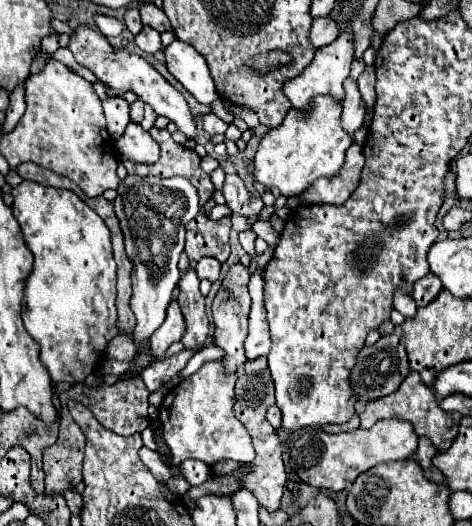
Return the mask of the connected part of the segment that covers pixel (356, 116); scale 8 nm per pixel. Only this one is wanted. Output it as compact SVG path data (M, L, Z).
M348 77L344 81L344 91L346 91L346 97L342 101L342 107L344 107L344 111L342 111L342 127L346 129L346 133L354 135L354 131L358 127L362 127L362 117L364 117L366 107L364 107L364 101L360 97L358 83L352 77Z

